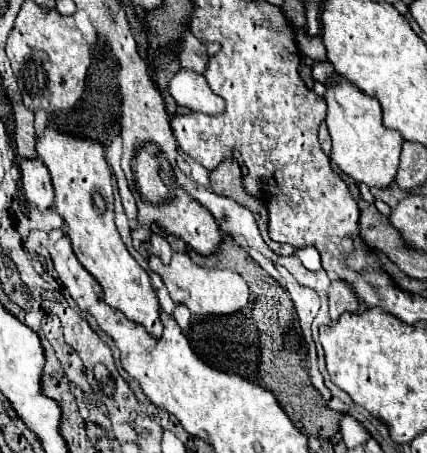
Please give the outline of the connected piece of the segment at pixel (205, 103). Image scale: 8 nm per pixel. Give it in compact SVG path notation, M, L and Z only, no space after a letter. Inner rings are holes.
M180 68L172 76L168 90L178 106L186 106L190 110L198 110L204 114L224 112L224 100L210 90L202 74Z

